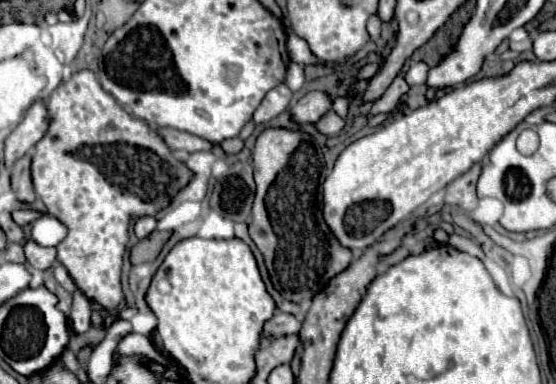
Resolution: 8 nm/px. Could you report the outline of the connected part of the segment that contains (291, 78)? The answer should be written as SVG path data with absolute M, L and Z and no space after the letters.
M290 62L287 67L287 76L285 76L285 84L297 92L305 82L305 72L303 72L303 66L295 62Z

